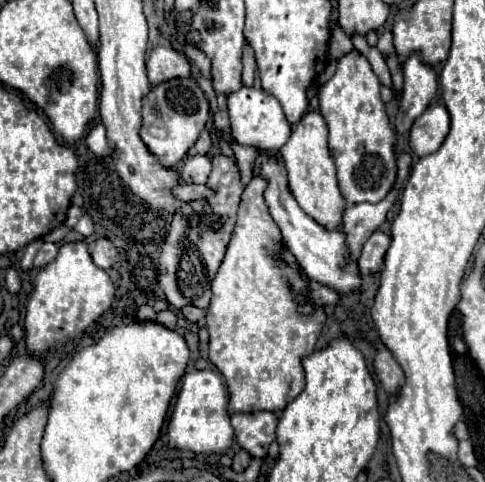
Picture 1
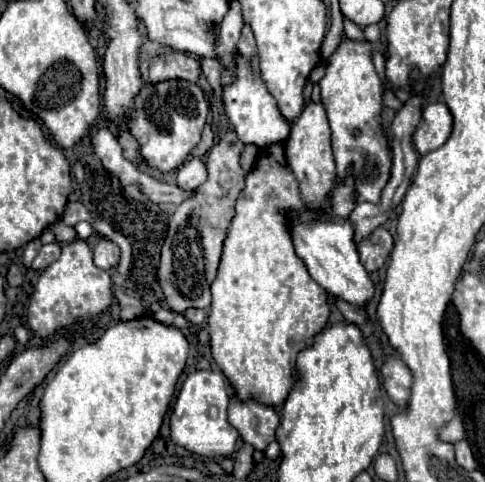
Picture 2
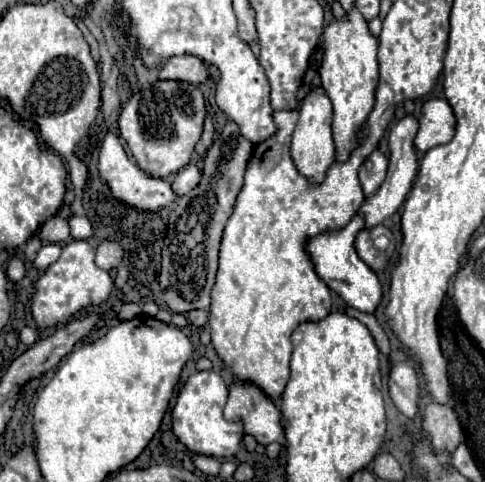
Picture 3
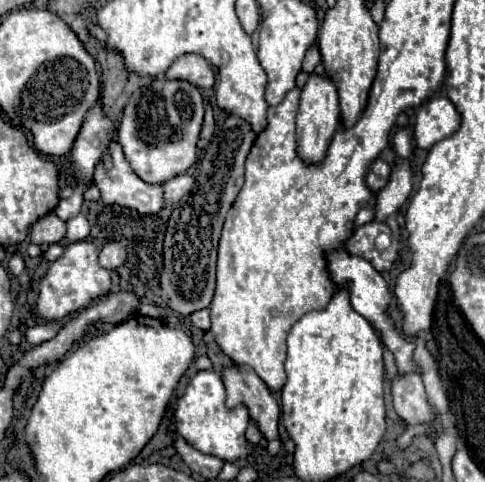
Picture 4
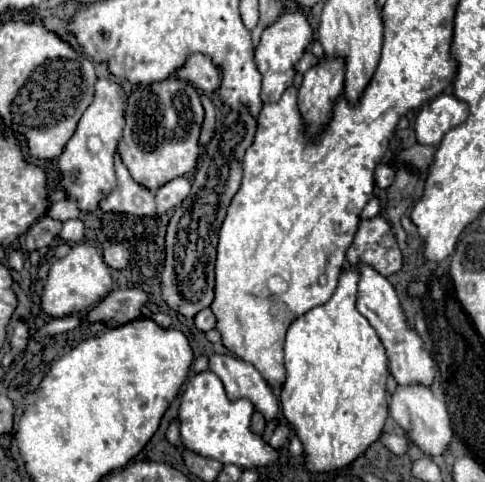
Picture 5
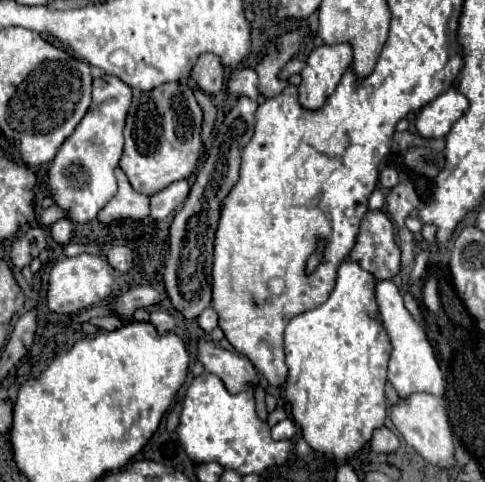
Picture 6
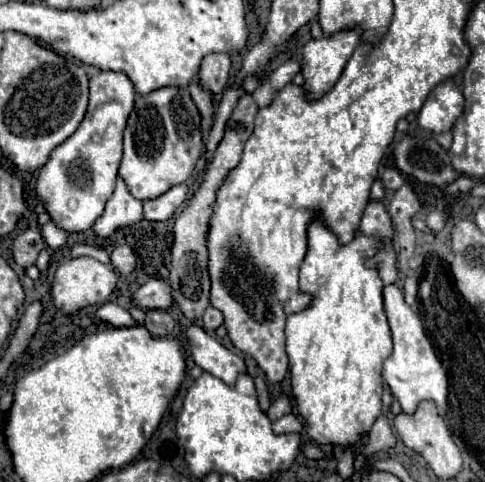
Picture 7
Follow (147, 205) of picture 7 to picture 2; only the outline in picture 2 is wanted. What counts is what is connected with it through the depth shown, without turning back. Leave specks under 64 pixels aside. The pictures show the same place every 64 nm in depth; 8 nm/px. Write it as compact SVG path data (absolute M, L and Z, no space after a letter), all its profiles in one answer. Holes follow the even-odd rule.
M190 158L188 162L184 162L176 178L182 190L196 190L204 180L206 180L206 166L200 158Z

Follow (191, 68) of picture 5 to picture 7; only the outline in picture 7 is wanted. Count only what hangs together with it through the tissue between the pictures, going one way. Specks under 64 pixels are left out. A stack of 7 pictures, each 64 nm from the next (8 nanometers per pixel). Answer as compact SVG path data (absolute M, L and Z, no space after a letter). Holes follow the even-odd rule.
M208 54L204 60L202 60L202 66L200 66L200 82L206 90L210 92L222 92L228 84L228 78L230 78L230 68L232 68L232 58L230 54Z

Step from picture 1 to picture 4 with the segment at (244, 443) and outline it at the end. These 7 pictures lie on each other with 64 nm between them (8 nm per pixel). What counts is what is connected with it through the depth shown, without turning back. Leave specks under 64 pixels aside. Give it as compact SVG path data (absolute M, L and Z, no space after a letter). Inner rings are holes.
M240 364L224 366L222 382L228 394L226 400L228 408L234 408L236 404L248 406L250 418L258 422L262 436L266 436L268 440L280 438L278 434L280 406L272 396L270 388L250 366L240 366Z

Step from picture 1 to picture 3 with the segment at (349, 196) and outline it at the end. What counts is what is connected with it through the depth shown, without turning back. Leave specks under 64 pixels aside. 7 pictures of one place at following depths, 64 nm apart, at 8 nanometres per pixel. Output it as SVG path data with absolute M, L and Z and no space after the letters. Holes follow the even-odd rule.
M352 8L346 12L346 20L334 20L324 28L324 42L322 42L324 58L318 68L322 86L328 92L332 106L334 106L334 142L336 152L342 160L348 158L348 152L356 146L356 132L362 128L364 120L368 118L370 110L374 108L376 84L378 84L378 38L370 32L366 18ZM374 150L360 168L360 184L366 196L376 194L376 190L386 178L386 172L388 172L388 158L380 150Z

